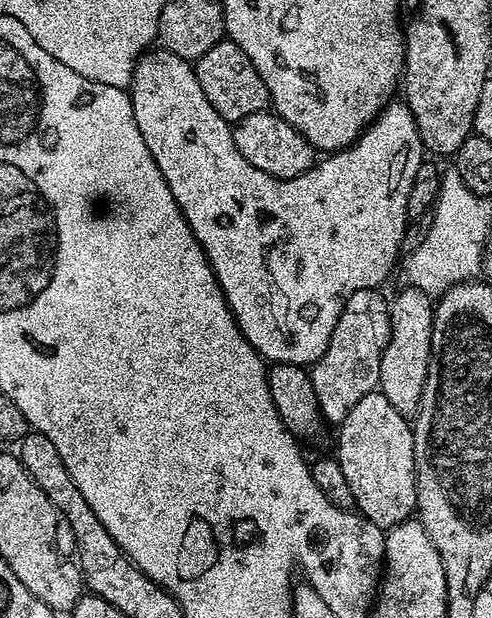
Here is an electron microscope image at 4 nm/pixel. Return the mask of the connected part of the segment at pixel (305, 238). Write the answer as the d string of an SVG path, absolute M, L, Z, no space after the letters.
M162 48L148 49L140 54L139 63L135 65L129 93L133 104L133 116L137 120L137 128L141 128L145 148L149 148L157 168L161 168L161 176L165 176L165 184L169 184L173 192L173 200L177 200L189 228L193 228L197 240L203 245L207 262L213 268L225 300L231 311L235 313L241 332L249 340L249 344L253 344L253 348L258 350L268 363L280 362L304 368L314 366L317 359L325 352L325 348L329 348L329 336L333 336L333 328L337 328L337 316L341 316L341 308L345 300L353 296L355 290L374 290L382 287L384 285L382 282L390 276L391 269L394 266L396 269L400 261L403 237L409 221L407 216L409 188L413 188L413 176L417 176L417 168L421 168L421 164L425 161L423 141L417 132L413 112L407 107L406 101L388 102L353 145L320 157L315 165L310 166L301 176L278 178L269 176L269 172L261 172L261 168L253 168L253 164L249 164L249 160L245 160L245 156L237 152L232 123L226 122L217 112L217 108L213 108L213 104L205 100L205 92L201 92L201 84L197 84L194 65L188 59Z

